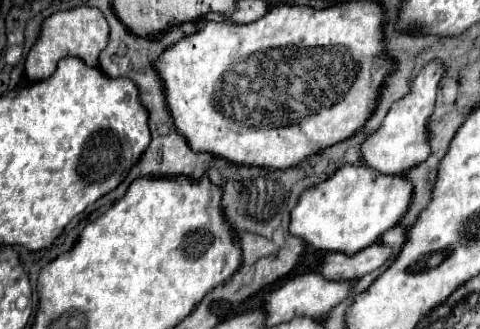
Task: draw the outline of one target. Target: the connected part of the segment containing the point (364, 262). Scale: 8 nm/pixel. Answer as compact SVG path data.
M382 243L370 245L356 255L328 253L320 273L332 281L360 279L360 277L376 271L378 267L382 267L390 259L390 255L392 255L392 249L388 245L382 245Z

